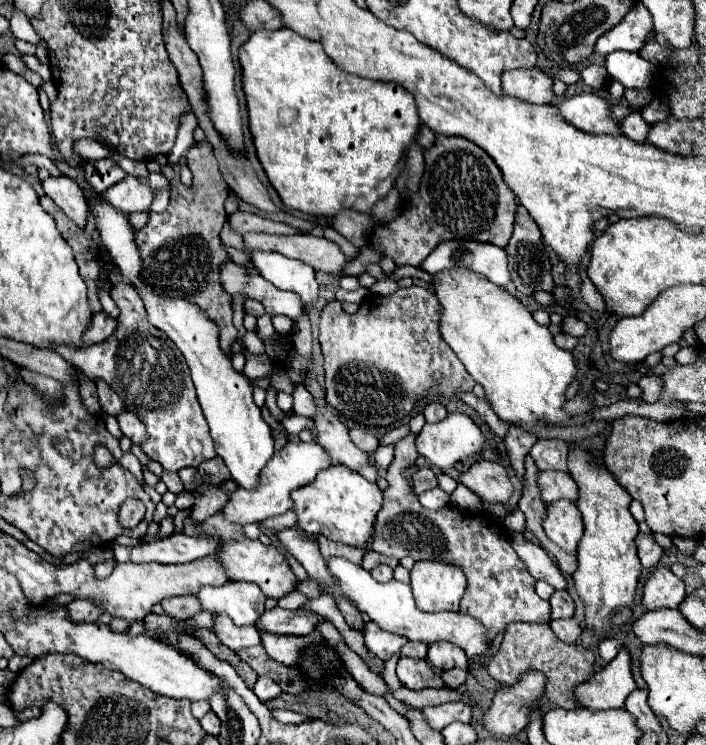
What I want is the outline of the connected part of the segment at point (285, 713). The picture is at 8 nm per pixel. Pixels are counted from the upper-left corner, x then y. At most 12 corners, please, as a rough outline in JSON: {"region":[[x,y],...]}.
{"region":[[271,710],[279,722],[309,722],[311,718],[289,712]]}

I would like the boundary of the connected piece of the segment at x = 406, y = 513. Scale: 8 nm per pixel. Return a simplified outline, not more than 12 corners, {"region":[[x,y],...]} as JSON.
{"region":[[395,444],[369,550],[445,560],[491,640],[551,606],[499,522],[419,504]]}

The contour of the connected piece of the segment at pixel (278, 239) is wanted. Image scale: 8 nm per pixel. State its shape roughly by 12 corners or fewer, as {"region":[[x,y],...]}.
{"region":[[243,234],[247,252],[269,250],[339,274],[349,258],[313,234]]}

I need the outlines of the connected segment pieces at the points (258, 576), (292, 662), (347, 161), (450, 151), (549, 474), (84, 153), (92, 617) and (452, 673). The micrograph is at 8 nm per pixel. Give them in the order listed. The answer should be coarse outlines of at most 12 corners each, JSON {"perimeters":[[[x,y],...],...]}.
{"perimeters":[[[221,514],[185,520],[185,534],[217,534],[231,580],[255,582],[267,598],[297,586],[273,544],[249,540]],[[317,630],[307,636],[261,632],[261,644],[275,662],[297,666],[305,644],[321,644]],[[289,28],[239,48],[287,208],[371,212],[421,122]],[[437,136],[419,192],[369,242],[419,266],[443,240],[507,246],[515,194],[485,150]],[[539,472],[541,500],[577,500],[577,484],[567,472]],[[90,138],[75,142],[74,151],[93,161],[111,157],[103,145]],[[93,600],[67,604],[73,622],[95,622],[103,614]],[[445,670],[441,680],[447,688],[459,688],[467,670]]]}

